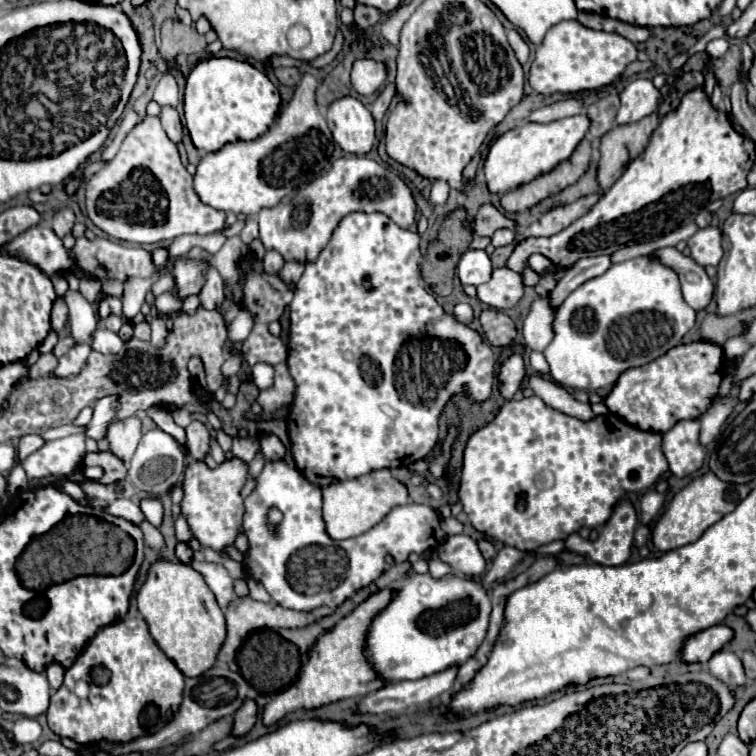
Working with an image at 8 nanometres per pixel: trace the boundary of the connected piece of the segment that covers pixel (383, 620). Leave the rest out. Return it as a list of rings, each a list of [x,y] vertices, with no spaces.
[[[410,571],[398,587],[398,595],[392,599],[392,603],[372,621],[366,655],[376,667],[376,673],[390,683],[402,679],[420,679],[444,671],[452,665],[462,665],[476,653],[476,647],[482,643],[488,629],[490,611],[490,597],[476,581],[466,581],[458,573],[450,573],[442,579],[432,579],[430,575],[418,575]]]

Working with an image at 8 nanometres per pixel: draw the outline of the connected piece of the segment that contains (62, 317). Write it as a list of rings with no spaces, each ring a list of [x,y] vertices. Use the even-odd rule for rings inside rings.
[[[58,297],[52,307],[52,329],[62,331],[66,321],[68,321],[68,307],[66,307],[66,301],[62,297]]]

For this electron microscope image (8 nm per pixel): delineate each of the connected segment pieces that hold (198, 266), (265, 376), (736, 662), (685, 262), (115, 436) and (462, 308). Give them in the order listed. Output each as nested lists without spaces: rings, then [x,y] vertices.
[[[186,259],[178,261],[172,269],[172,275],[176,277],[176,287],[178,287],[178,297],[188,297],[188,295],[198,295],[200,289],[204,287],[206,281],[206,261],[200,259]]]
[[[256,363],[252,367],[252,375],[250,377],[256,383],[256,387],[260,391],[264,391],[264,389],[272,387],[272,383],[274,383],[274,367],[268,365],[268,363]]]
[[[728,649],[716,653],[708,661],[708,669],[710,669],[710,673],[716,679],[720,679],[722,683],[726,683],[728,687],[740,687],[740,685],[746,683],[742,661],[734,653],[730,653]]]
[[[664,247],[656,253],[656,257],[672,267],[678,275],[680,275],[680,283],[682,283],[682,295],[684,301],[694,309],[700,311],[704,309],[714,295],[714,285],[710,281],[710,277],[706,275],[704,267],[698,265],[694,259],[684,257],[678,249],[674,247]]]
[[[128,417],[128,419],[118,421],[118,423],[108,427],[106,441],[110,445],[110,451],[128,465],[134,451],[136,451],[140,435],[142,435],[140,419],[138,417]]]
[[[458,303],[458,305],[454,307],[454,311],[452,311],[452,317],[454,317],[456,321],[460,321],[462,325],[470,325],[470,321],[472,321],[470,305],[468,305],[468,303]]]

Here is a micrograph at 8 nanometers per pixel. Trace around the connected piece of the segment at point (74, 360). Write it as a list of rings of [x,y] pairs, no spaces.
[[[78,343],[58,359],[58,367],[54,369],[54,375],[56,377],[78,375],[82,371],[82,367],[86,365],[86,361],[88,361],[88,345]]]

